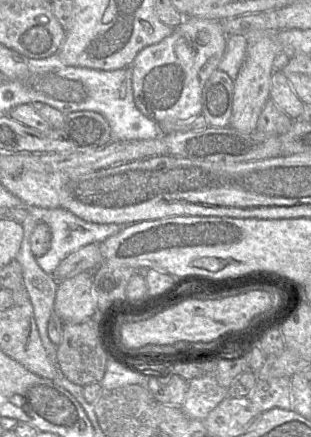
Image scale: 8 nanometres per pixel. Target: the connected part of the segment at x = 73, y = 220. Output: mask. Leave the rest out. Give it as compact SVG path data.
M26 206L28 208L28 216L22 223L23 238L29 236L40 223L46 223L51 230L51 246L48 252L42 256L37 256L36 261L41 269L47 274L54 275L60 262L72 252L90 243L102 243L108 237L117 234L124 226L115 223L98 224L87 222L69 210L63 208L41 208L34 206Z

